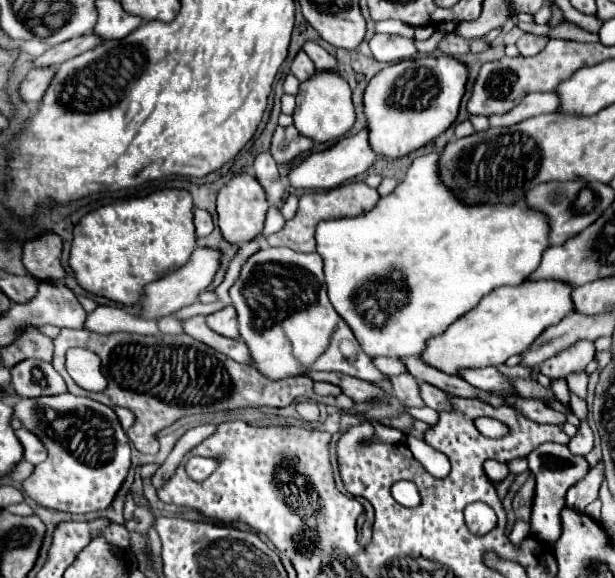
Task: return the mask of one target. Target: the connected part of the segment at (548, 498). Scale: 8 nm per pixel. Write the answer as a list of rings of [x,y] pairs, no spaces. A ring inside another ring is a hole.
[[[546,442],[536,450],[532,450],[528,454],[528,462],[530,462],[530,472],[536,478],[532,516],[530,516],[530,534],[540,538],[546,544],[552,544],[556,542],[556,536],[560,536],[562,532],[560,513],[564,508],[564,494],[568,488],[572,488],[590,472],[590,464],[586,462],[584,456],[572,454],[566,444],[556,444],[556,442]]]

